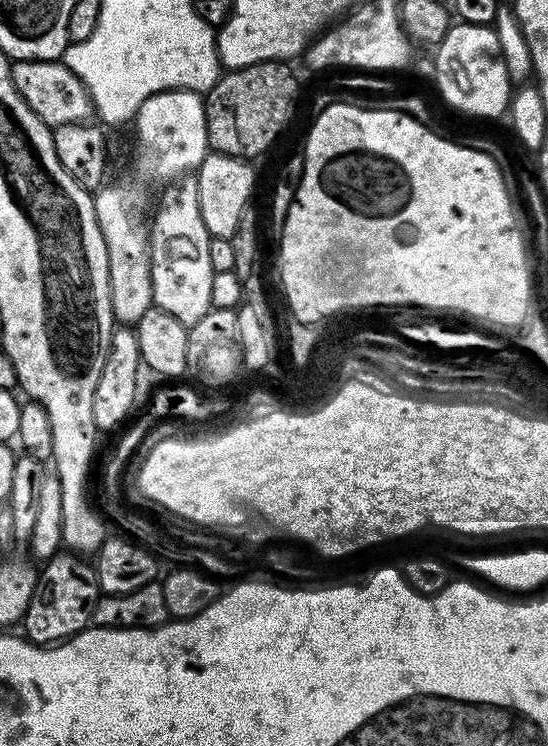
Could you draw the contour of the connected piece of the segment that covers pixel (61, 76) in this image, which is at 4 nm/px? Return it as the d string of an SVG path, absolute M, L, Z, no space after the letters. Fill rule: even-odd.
M17 60L11 70L12 81L20 96L49 128L83 125L93 119L92 95L60 60Z

